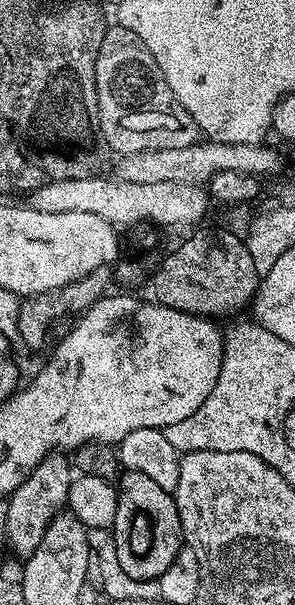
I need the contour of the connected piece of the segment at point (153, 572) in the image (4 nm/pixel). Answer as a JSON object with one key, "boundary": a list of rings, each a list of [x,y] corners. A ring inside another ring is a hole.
{"boundary":[[[139,470],[122,471],[116,486],[117,505],[111,543],[115,546],[119,566],[123,566],[123,574],[130,578],[158,581],[163,570],[175,562],[175,554],[179,554],[183,546],[181,519],[174,493],[163,490],[163,486],[147,478],[147,474],[139,474]]]}

